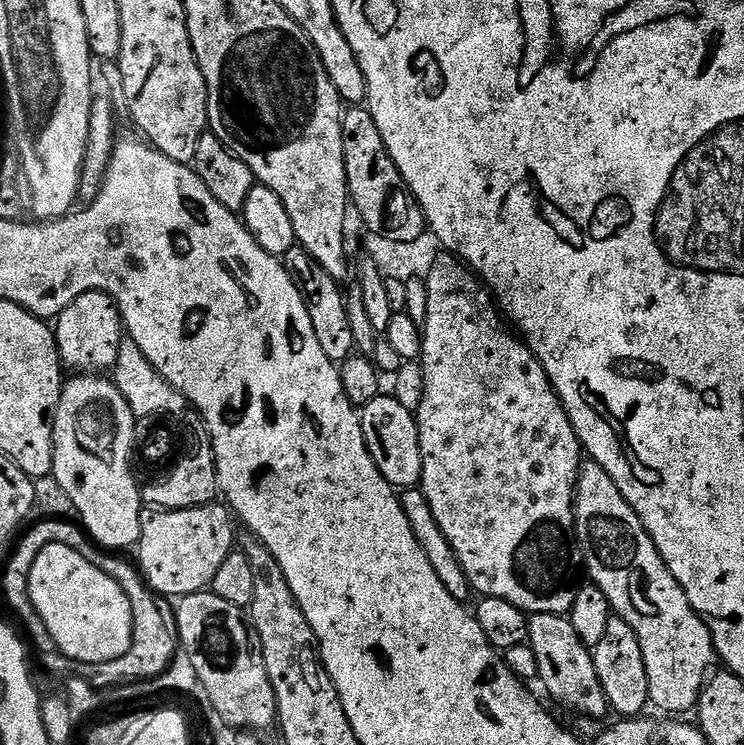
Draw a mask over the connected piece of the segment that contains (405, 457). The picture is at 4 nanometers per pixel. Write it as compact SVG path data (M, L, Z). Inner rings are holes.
M381 394L375 396L369 404L363 405L360 421L362 434L366 438L366 446L370 450L370 458L374 458L374 466L378 466L382 478L386 478L386 482L390 482L397 490L417 487L422 478L422 446L414 413L406 410L406 406L402 406L402 402L398 402L395 395Z

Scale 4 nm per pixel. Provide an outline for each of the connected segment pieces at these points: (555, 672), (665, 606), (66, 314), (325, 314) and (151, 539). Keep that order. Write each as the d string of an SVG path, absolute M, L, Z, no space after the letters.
M533 615L528 621L528 645L534 650L534 658L538 658L539 683L544 684L545 690L562 707L592 720L609 715L608 699L602 690L602 682L598 682L598 670L594 670L591 651L578 638L568 616Z
M591 458L581 463L580 473L576 475L572 513L576 519L578 551L583 567L592 575L589 576L591 583L600 587L602 594L606 594L613 613L630 622L630 626L634 626L634 634L638 634L638 646L642 646L642 658L646 658L649 701L653 705L657 704L664 712L672 712L668 714L691 713L700 701L704 682L718 660L716 647L704 617L696 613L694 606L690 606L682 586L678 586L666 562L662 562L638 514L634 514L630 502L622 498L622 490L614 486L614 478L610 478L610 474L606 474L606 470L602 470L602 466L598 466Z
M86 291L55 317L56 345L60 362L65 369L76 374L104 374L115 368L118 350L126 339L124 322L118 306L105 292Z
M299 246L289 250L282 258L282 263L287 272L292 276L292 280L298 286L298 290L302 294L302 298L306 302L306 310L310 314L310 322L314 322L314 334L318 334L318 346L322 346L322 350L326 354L326 358L330 358L333 362L343 362L353 355L355 349L354 337L350 330L349 319L347 318L347 306L345 304L345 293L341 290L341 285L330 274L326 274L326 270L322 270L320 263L304 248Z
M220 502L173 512L145 507L140 513L138 567L148 581L148 587L161 597L173 598L205 591L214 574L218 574L222 562L226 562L234 550L232 524L234 520L229 509Z

